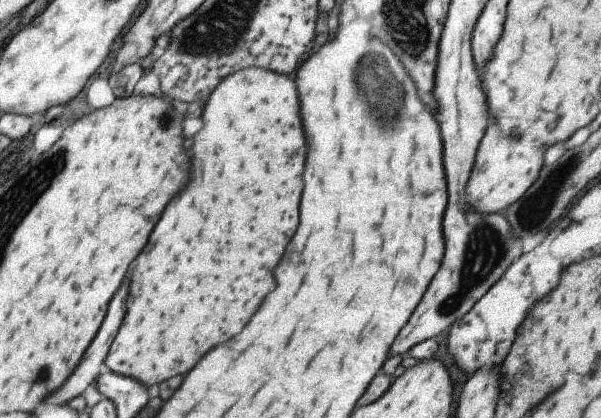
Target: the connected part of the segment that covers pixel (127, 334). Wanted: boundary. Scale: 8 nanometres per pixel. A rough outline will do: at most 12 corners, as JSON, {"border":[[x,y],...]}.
{"border":[[228,74],[130,265],[103,369],[184,375],[298,225],[287,76]]}

